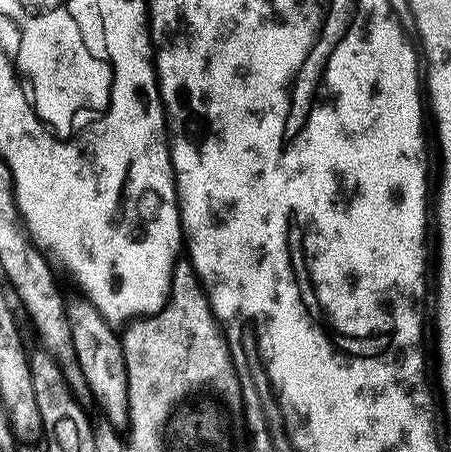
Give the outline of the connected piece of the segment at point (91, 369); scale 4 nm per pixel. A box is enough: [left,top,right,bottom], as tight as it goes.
[66,302,130,430]

